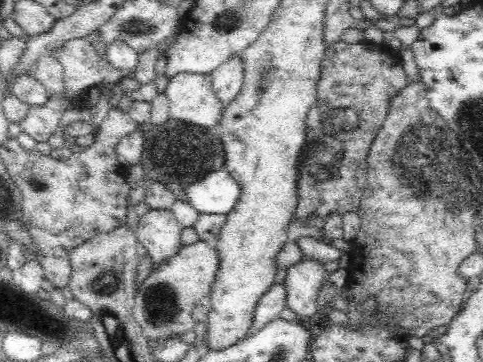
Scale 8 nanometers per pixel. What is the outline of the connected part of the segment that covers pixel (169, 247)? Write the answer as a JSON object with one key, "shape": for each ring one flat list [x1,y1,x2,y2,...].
{"shape":[[155,209,139,217,135,233,139,246,149,252,153,266,159,266,179,252,182,229,171,209]]}

